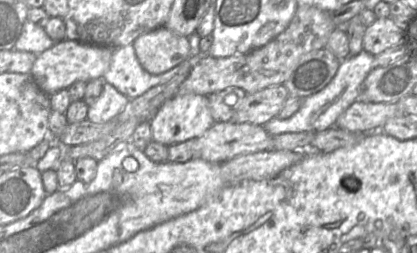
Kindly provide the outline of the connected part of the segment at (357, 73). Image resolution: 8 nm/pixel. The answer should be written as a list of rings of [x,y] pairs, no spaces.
[[[362,50],[357,55],[340,60],[336,75],[319,92],[302,99],[300,109],[287,119],[279,119],[277,116],[267,122],[265,130],[272,136],[282,133],[318,132],[336,125],[339,116],[360,96],[361,86],[370,73],[376,67],[375,56]]]

